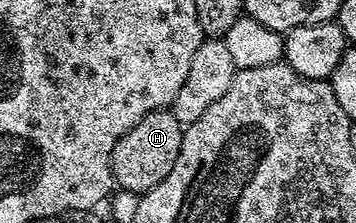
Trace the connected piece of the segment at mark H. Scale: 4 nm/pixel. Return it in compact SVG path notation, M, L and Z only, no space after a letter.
M171 109L151 110L130 132L126 132L114 144L112 153L112 181L119 189L129 190L141 195L150 192L166 176L170 176L170 168L178 161L178 152L182 152L182 136L184 126L178 120L178 116L172 114Z

